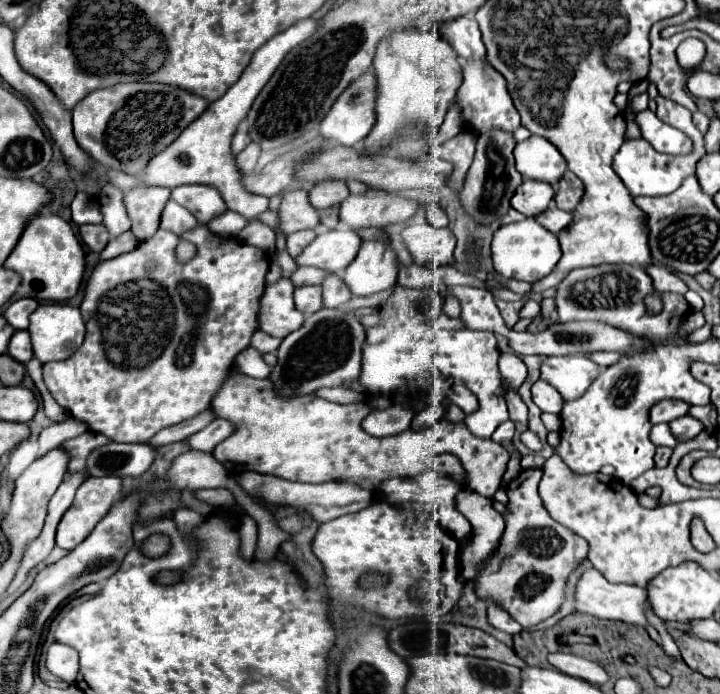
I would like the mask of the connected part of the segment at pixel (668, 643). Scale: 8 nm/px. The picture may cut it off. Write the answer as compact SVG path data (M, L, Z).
M646 606L646 618L648 621L654 625L654 627L657 629L661 636L661 646L664 649L664 651L671 657L676 660L682 659L680 651L678 650L678 646L675 643L674 639L671 637L671 635L668 633L664 622L658 618L650 608L650 606Z

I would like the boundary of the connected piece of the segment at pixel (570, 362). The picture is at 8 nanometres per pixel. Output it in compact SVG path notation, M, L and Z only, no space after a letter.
M548 356L540 366L540 378L552 384L564 400L580 398L598 372L600 368L586 356Z

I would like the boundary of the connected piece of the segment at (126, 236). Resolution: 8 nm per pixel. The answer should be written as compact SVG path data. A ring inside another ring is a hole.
M124 232L116 238L112 238L108 242L108 246L104 248L104 252L100 252L100 258L114 258L118 254L124 254L124 252L130 252L138 246L138 240L136 236L132 236L132 232Z

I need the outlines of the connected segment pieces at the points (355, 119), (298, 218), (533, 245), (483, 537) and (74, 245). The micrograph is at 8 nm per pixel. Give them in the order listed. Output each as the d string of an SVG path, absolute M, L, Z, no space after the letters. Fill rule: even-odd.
M366 72L362 74L358 80L354 80L344 94L340 94L340 98L336 100L336 104L332 106L332 110L326 114L326 118L320 124L320 136L324 140L332 140L340 146L356 146L356 142L364 140L370 130L372 124L376 122L376 114L374 114L374 102L376 102L376 78L374 72Z
M296 188L282 192L278 216L280 216L278 232L286 234L286 236L292 232L298 232L298 230L316 228L320 224L318 210L312 208L312 204L308 200L308 192L296 190Z
M526 218L516 224L504 224L502 228L496 230L494 240L492 240L494 270L498 270L498 274L504 278L516 278L516 280L534 284L546 278L554 270L560 256L562 254L560 254L558 236L548 232L544 226L536 224L534 218Z
M461 489L455 497L456 508L470 520L474 528L474 538L460 552L461 575L466 580L474 580L480 574L482 564L500 546L500 536L504 532L504 516L494 510L494 500L485 498L468 489Z
M40 210L28 220L4 266L20 274L20 286L26 290L28 298L62 302L72 298L80 288L84 274L84 252L66 220L52 212Z

